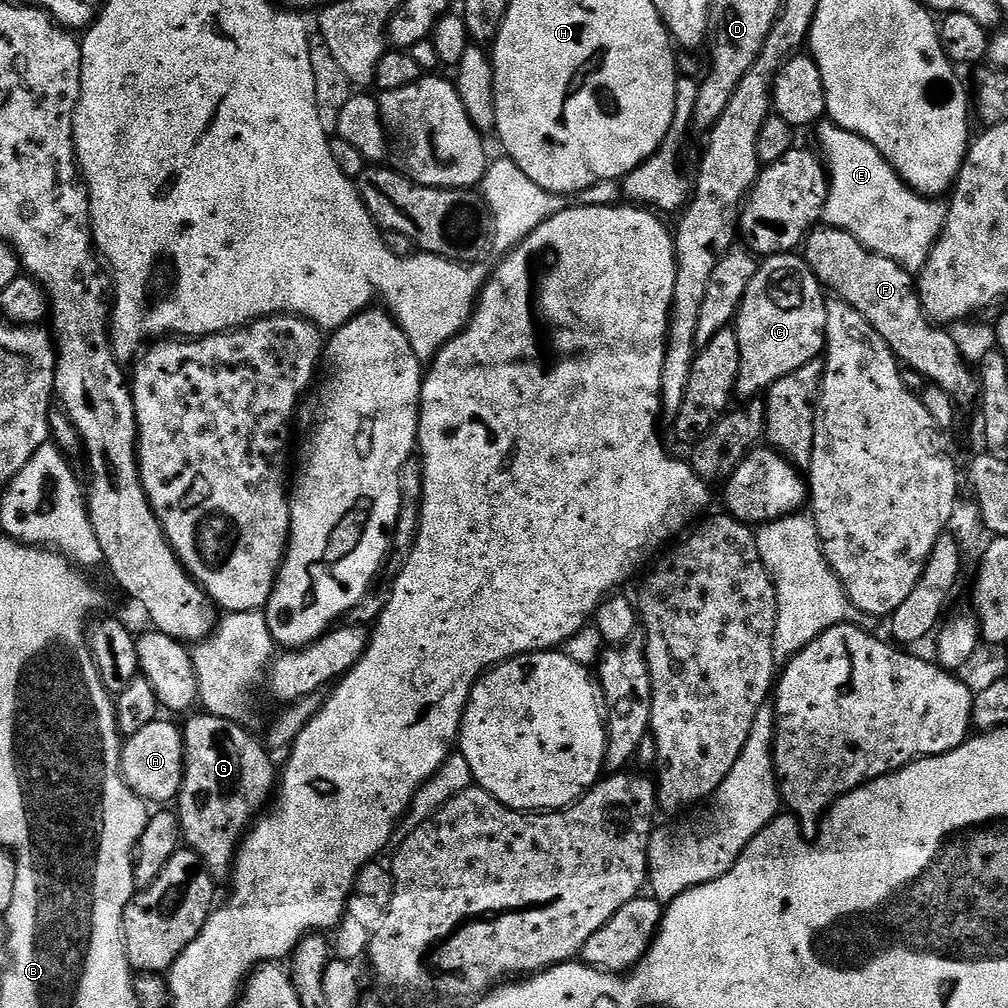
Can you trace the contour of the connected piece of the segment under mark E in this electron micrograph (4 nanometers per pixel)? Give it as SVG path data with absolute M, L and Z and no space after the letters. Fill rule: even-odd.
M831 122L821 123L816 130L816 140L821 148L819 151L822 153L822 159L830 177L828 201L824 207L823 219L831 227L846 230L851 236L858 238L858 242L874 254L882 254L898 262L910 273L921 272L930 258L932 247L936 245L936 240L940 237L940 231L944 228L948 217L947 203L936 198L922 196L913 188L908 187L904 179L884 161L882 154L878 154L873 144L866 142L858 134L850 134Z

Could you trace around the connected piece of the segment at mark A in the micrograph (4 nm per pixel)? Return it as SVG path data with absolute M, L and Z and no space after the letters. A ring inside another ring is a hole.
M157 718L138 734L124 740L124 749L120 759L120 769L124 775L126 786L134 790L134 794L149 805L164 806L167 800L175 801L180 794L184 781L184 749L182 747L182 732L165 718Z

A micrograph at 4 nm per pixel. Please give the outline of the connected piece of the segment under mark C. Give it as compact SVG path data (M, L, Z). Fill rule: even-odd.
M803 255L767 257L754 274L734 321L740 351L735 395L744 402L759 397L778 378L817 359L824 350L827 309L825 289Z

